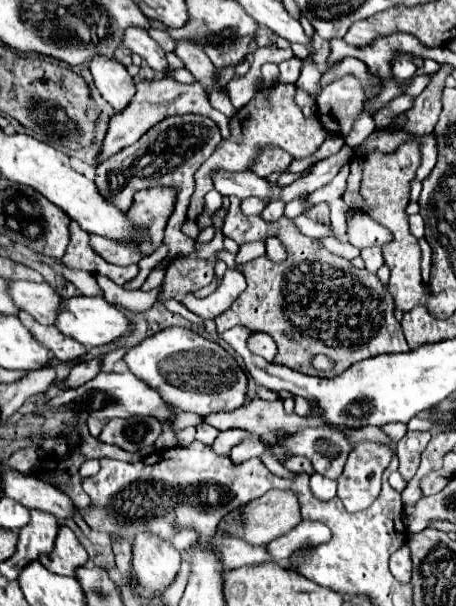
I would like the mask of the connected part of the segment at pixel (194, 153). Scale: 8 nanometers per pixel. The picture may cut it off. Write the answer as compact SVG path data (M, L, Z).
M187 114L187 116L165 118L155 128L147 130L135 144L109 156L97 168L97 176L95 176L97 188L115 206L119 206L121 210L129 210L135 192L145 188L155 188L155 186L173 186L177 190L177 204L165 228L165 244L169 246L169 256L177 256L179 252L193 254L195 240L181 232L181 224L185 222L189 198L195 190L193 174L213 154L219 140L221 136L217 124L205 116Z

